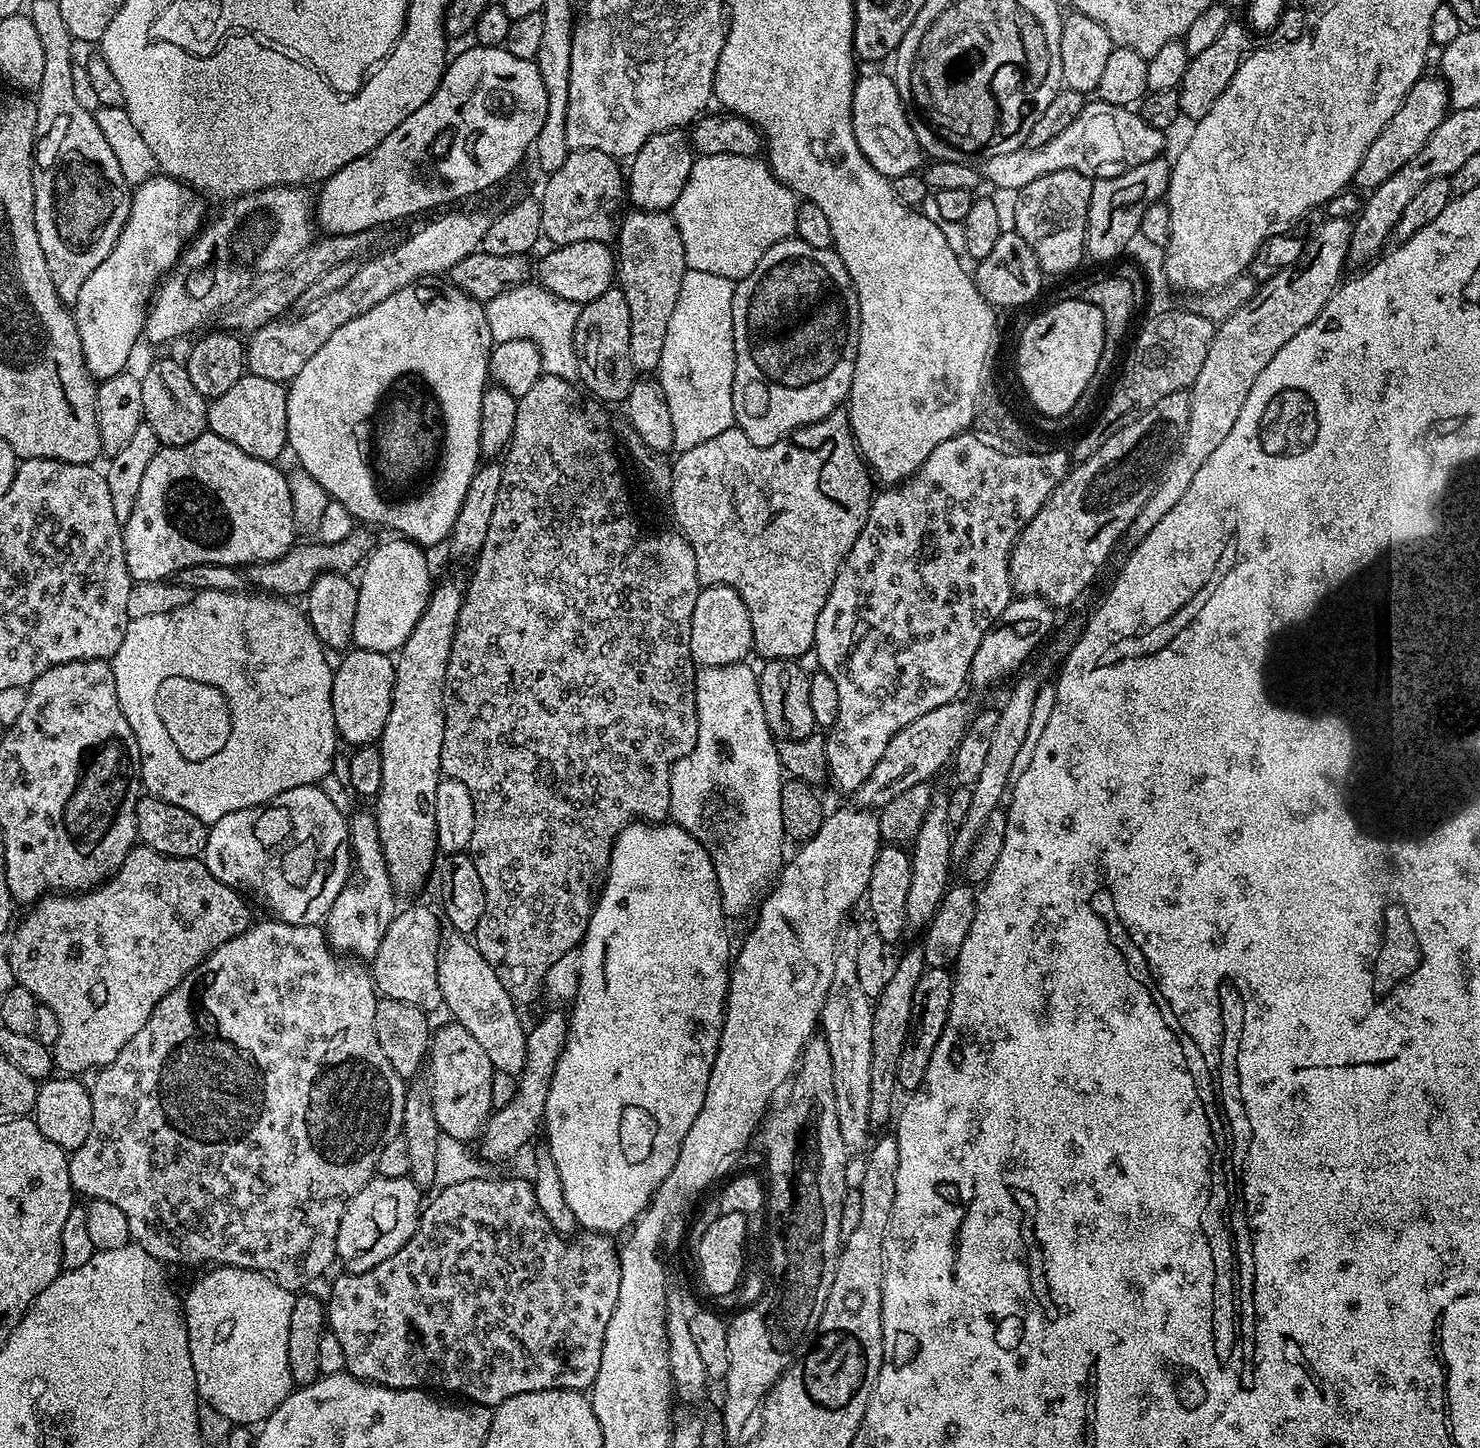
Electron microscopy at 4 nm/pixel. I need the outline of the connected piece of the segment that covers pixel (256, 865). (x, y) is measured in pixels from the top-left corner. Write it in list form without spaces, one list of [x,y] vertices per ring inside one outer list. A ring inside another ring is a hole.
[[[314,784],[294,786],[294,790],[286,790],[286,794],[278,794],[278,798],[274,798],[268,804],[250,806],[246,810],[234,810],[234,814],[226,814],[226,818],[218,818],[218,822],[214,822],[209,827],[202,857],[204,864],[210,870],[210,874],[214,874],[214,878],[218,878],[218,882],[235,888],[241,894],[247,894],[249,897],[257,896],[272,911],[269,913],[277,920],[298,926],[319,925],[327,917],[330,906],[334,906],[334,898],[338,898],[338,894],[342,894],[342,890],[348,885],[354,863],[348,839],[348,820],[346,816],[340,813],[339,806],[322,789],[323,787]]]

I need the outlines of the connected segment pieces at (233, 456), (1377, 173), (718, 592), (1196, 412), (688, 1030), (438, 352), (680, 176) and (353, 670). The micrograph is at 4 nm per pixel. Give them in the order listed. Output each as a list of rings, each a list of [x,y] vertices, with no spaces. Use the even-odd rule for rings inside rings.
[[[206,431],[194,442],[177,448],[160,447],[150,458],[134,510],[124,525],[124,553],[126,566],[133,581],[167,580],[186,566],[202,566],[202,562],[221,564],[239,569],[249,564],[264,564],[282,558],[297,543],[298,525],[288,476],[276,469],[270,460],[250,458],[246,450],[238,450],[234,442],[218,438]]]
[[[1436,74],[1421,76],[1418,82],[1414,82],[1414,86],[1410,86],[1402,106],[1395,112],[1394,118],[1386,122],[1382,134],[1378,134],[1374,142],[1370,142],[1370,150],[1366,150],[1360,168],[1356,171],[1355,183],[1361,184],[1364,190],[1371,190],[1382,186],[1386,178],[1398,174],[1398,170],[1402,170],[1402,166],[1406,166],[1406,162],[1410,162],[1410,158],[1414,158],[1414,154],[1422,150],[1430,134],[1434,134],[1434,130],[1442,126],[1449,111],[1450,101],[1446,81]]]
[[[730,586],[701,587],[694,615],[690,617],[690,654],[693,664],[713,668],[723,664],[738,664],[749,659],[753,651],[750,614],[742,598]]]
[[[1339,214],[1333,215],[1333,220],[1322,221],[1313,230],[1312,241],[1309,239],[1305,243],[1298,262],[1283,268],[1274,274],[1274,278],[1263,281],[1257,287],[1254,298],[1250,298],[1242,310],[1234,310],[1230,318],[1219,321],[1206,362],[1202,362],[1202,370],[1198,370],[1198,378],[1190,389],[1190,422],[1186,426],[1186,434],[1176,455],[1163,469],[1156,483],[1156,492],[1146,498],[1146,506],[1138,510],[1134,522],[1128,527],[1127,539],[1139,542],[1146,538],[1146,534],[1150,534],[1150,530],[1154,530],[1154,526],[1158,526],[1158,522],[1162,522],[1162,518],[1178,506],[1182,494],[1190,490],[1190,482],[1194,482],[1194,474],[1198,474],[1202,462],[1206,462],[1226,434],[1230,434],[1246,402],[1246,394],[1250,394],[1250,386],[1254,386],[1254,378],[1266,370],[1270,358],[1274,358],[1274,354],[1278,354],[1278,350],[1282,350],[1282,346],[1286,346],[1298,330],[1306,330],[1306,326],[1322,314],[1326,302],[1330,302],[1345,275],[1352,226],[1352,220],[1343,220]]]
[[[629,822],[621,830],[619,836],[616,837],[616,843],[612,845],[612,857],[608,863],[606,879],[602,884],[602,896],[603,892],[605,906],[612,908],[612,928],[596,928],[596,926],[590,926],[584,931],[584,939],[578,945],[581,954],[580,981],[578,982],[576,997],[570,1004],[572,1012],[570,1011],[570,1015],[568,1016],[568,1037],[564,1043],[562,1054],[554,1066],[552,1080],[548,1083],[542,1128],[545,1133],[548,1131],[546,1143],[550,1154],[554,1158],[554,1166],[558,1166],[558,1174],[562,1178],[564,1197],[574,1214],[577,1225],[592,1234],[617,1234],[616,1232],[622,1231],[624,1227],[625,1231],[639,1217],[640,1213],[648,1207],[658,1185],[664,1181],[666,1174],[670,1174],[670,1170],[674,1170],[674,1162],[678,1162],[678,1154],[680,1153],[682,1142],[686,1138],[686,1130],[690,1130],[690,1126],[694,1126],[694,1118],[698,1118],[698,1110],[702,1110],[702,1102],[706,1098],[706,1086],[710,1078],[710,1070],[714,1066],[714,1058],[718,1054],[718,1042],[722,1034],[722,1026],[724,1025],[724,1010],[728,999],[728,977],[730,975],[730,952],[728,956],[728,928],[724,925],[726,923],[726,917],[722,910],[722,898],[718,890],[718,878],[714,874],[714,862],[710,862],[710,854],[706,854],[706,846],[702,846],[702,842],[698,842],[698,838],[694,838],[674,822]]]
[[[417,282],[415,284],[407,284],[402,290],[398,290],[394,294],[390,294],[388,298],[382,298],[382,302],[378,302],[378,306],[374,306],[370,310],[366,310],[366,314],[362,314],[358,318],[354,318],[350,322],[346,322],[346,326],[338,326],[338,330],[334,330],[334,334],[330,334],[330,338],[326,338],[326,343],[320,347],[318,354],[314,354],[314,358],[310,358],[310,362],[306,362],[306,366],[302,366],[302,370],[298,370],[296,377],[287,385],[288,401],[286,402],[286,422],[288,423],[288,448],[290,452],[296,455],[296,460],[301,469],[308,473],[310,478],[314,478],[323,486],[324,491],[328,493],[333,501],[336,500],[353,516],[356,520],[361,520],[361,525],[372,526],[368,524],[385,524],[389,528],[389,533],[395,534],[397,537],[405,540],[413,540],[421,546],[429,546],[428,544],[444,544],[449,534],[452,532],[454,522],[458,518],[458,510],[462,510],[462,502],[466,498],[466,490],[470,486],[470,478],[474,478],[476,469],[481,463],[480,447],[478,446],[478,430],[480,429],[480,411],[482,410],[482,394],[484,389],[489,387],[490,377],[488,375],[488,355],[491,354],[494,347],[492,340],[490,325],[487,322],[487,316],[484,313],[485,305],[479,300],[470,298],[462,290],[458,290],[455,286],[447,282],[441,282],[435,288],[432,282]]]
[[[680,130],[654,134],[631,157],[629,168],[626,168],[626,200],[632,203],[633,209],[641,212],[668,212],[678,202],[678,194],[682,194],[682,186],[686,186],[686,178],[690,178],[693,149]]]
[[[353,647],[343,653],[344,661],[335,665],[332,674],[332,709],[334,710],[334,726],[336,735],[351,746],[372,746],[379,741],[382,730],[386,726],[386,718],[390,718],[390,702],[394,694],[396,666],[393,657],[386,652],[362,650]]]

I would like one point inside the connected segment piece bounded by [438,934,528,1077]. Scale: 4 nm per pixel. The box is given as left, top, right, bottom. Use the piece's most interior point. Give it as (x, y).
(476, 1000)

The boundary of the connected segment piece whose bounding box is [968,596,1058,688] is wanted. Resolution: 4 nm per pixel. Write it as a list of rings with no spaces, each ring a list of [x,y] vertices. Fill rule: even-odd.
[[[1016,596],[1002,610],[1000,617],[986,630],[978,650],[974,650],[974,662],[968,671],[968,679],[974,685],[984,688],[987,684],[996,684],[1007,678],[1011,672],[1019,673],[1020,666],[1028,655],[1053,635],[1052,627],[1056,624],[1057,609],[1037,596]],[[1049,635],[1049,636],[1048,636]],[[1048,636],[1048,637],[1047,637]]]

